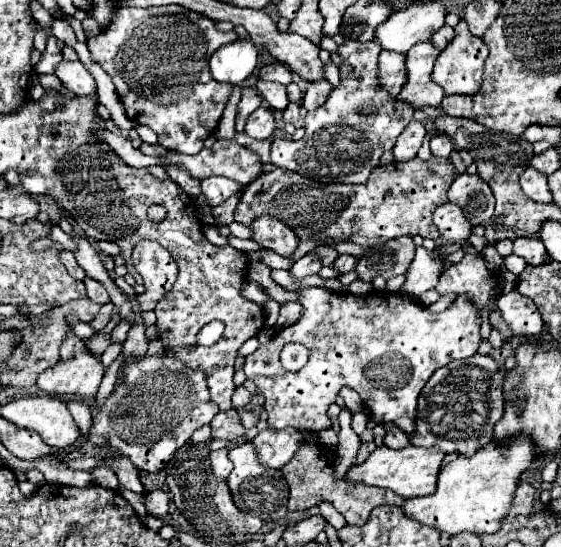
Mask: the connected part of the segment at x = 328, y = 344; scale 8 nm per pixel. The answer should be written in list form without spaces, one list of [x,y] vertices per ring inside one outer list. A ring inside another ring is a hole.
[[[307,287],[301,289],[299,303],[303,305],[301,319],[295,325],[277,331],[267,343],[263,343],[253,355],[249,355],[243,365],[247,379],[253,381],[257,391],[265,397],[269,429],[293,427],[313,435],[325,431],[332,427],[327,408],[337,399],[337,391],[347,385],[361,395],[363,407],[369,411],[371,419],[377,419],[383,425],[395,425],[409,435],[413,433],[417,397],[425,381],[429,381],[433,371],[441,365],[449,365],[451,361],[461,361],[475,355],[481,339],[481,319],[477,317],[477,309],[467,297],[457,297],[445,311],[431,313],[427,307],[421,307],[421,301],[407,295],[371,293],[367,297],[357,297],[351,293],[339,295],[323,287]],[[289,341],[297,341],[309,349],[307,365],[295,373],[283,369],[279,361],[279,349],[283,349],[283,345],[287,345]]]

